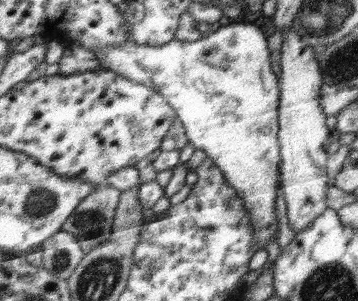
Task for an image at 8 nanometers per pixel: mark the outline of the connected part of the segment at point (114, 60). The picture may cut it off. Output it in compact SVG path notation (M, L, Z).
M230 22L220 26L217 31L189 42L175 39L161 46L147 46L135 41L125 42L121 46L93 48L99 57L99 68L115 71L136 83L143 83L160 92L174 107L178 120L185 129L187 141L195 149L201 149L207 158L223 170L225 181L243 197L243 207L253 215L259 249L275 240L273 232L277 230L275 218L277 198L277 166L279 166L279 142L277 142L277 106L279 106L279 86L277 76L271 70L269 46L265 34L256 25Z

